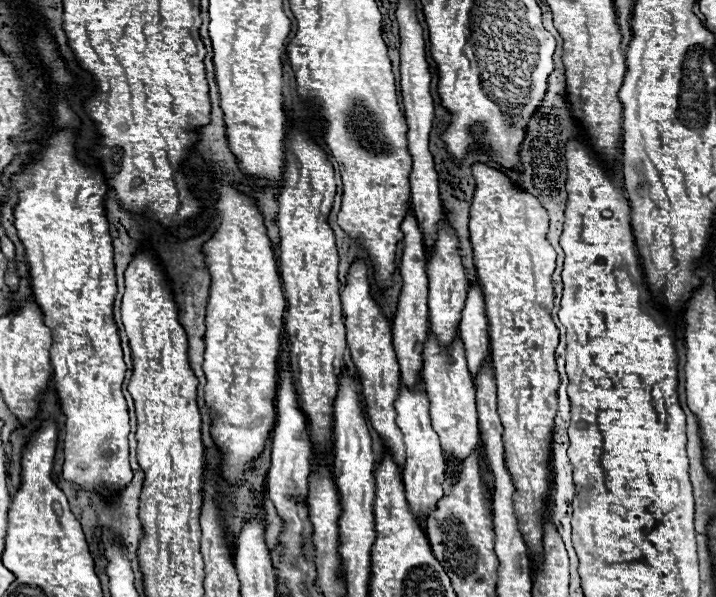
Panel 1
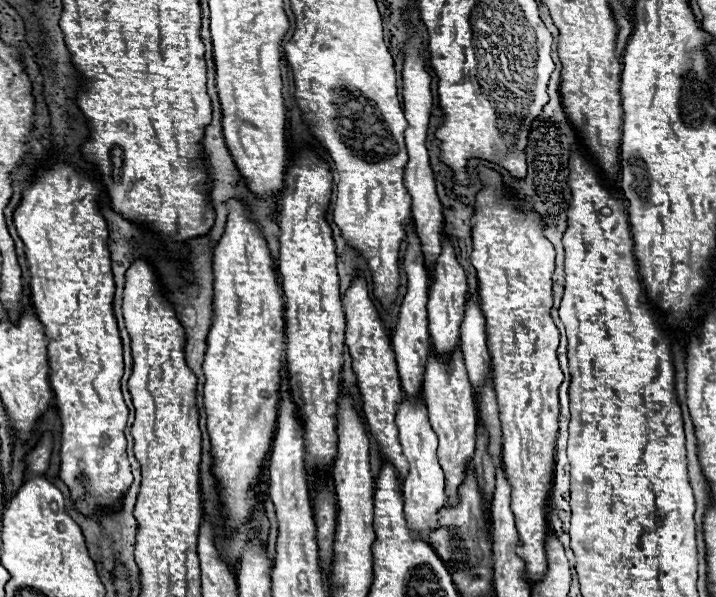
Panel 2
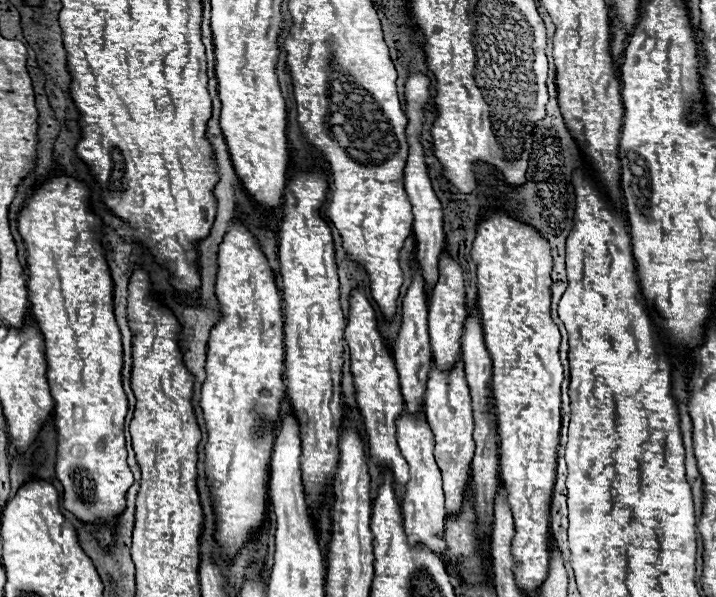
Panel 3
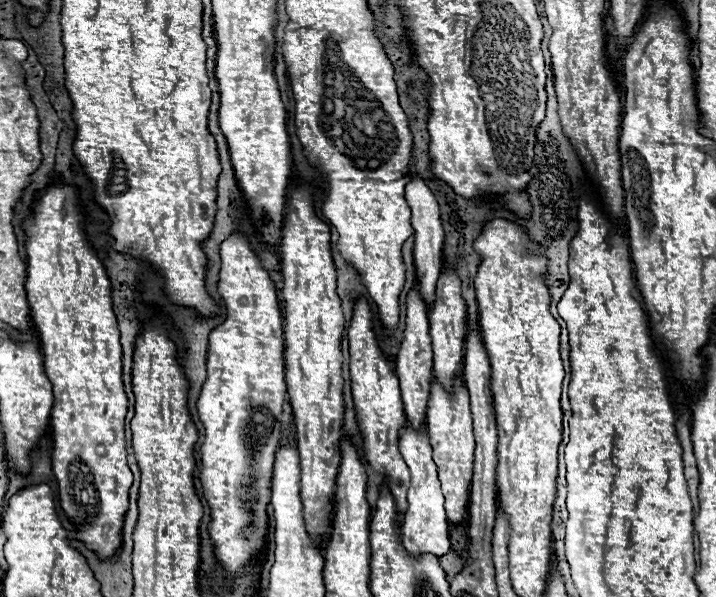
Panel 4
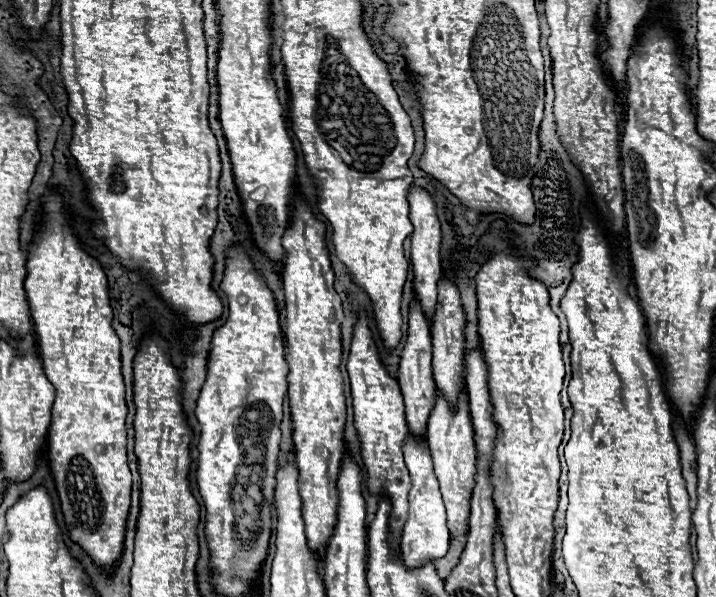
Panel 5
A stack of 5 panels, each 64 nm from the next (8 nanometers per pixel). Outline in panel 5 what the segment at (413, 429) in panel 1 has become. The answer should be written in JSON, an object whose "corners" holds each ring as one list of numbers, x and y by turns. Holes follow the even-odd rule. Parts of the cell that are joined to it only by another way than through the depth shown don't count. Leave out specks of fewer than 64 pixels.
{"corners":[[412,434,408,436,406,446,402,446,404,450,404,458,406,458,406,466,410,470,410,478,412,478,412,488,410,488,410,514,404,526,404,534,402,534,402,560,404,566,408,568,420,568,432,560,442,558,448,552,448,542,450,542,450,534,446,528,446,510,444,510,444,502,440,496,440,488,438,488,438,480,434,476,434,468,430,462,430,450,426,440,418,442]]}

